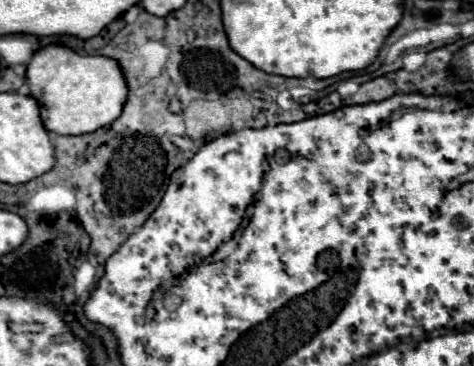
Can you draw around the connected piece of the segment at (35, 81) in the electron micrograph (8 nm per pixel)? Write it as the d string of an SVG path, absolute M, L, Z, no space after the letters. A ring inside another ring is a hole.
M55 44L33 54L25 78L31 96L39 104L43 126L57 134L87 134L99 126L111 124L121 114L127 98L127 84L117 62L103 56L77 54Z

